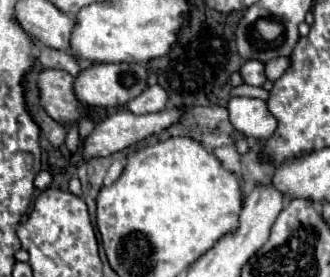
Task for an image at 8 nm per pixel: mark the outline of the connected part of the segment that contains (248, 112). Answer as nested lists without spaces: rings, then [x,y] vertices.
[[[235,96],[229,100],[227,110],[233,126],[245,136],[267,140],[277,130],[277,118],[269,112],[265,100]]]

